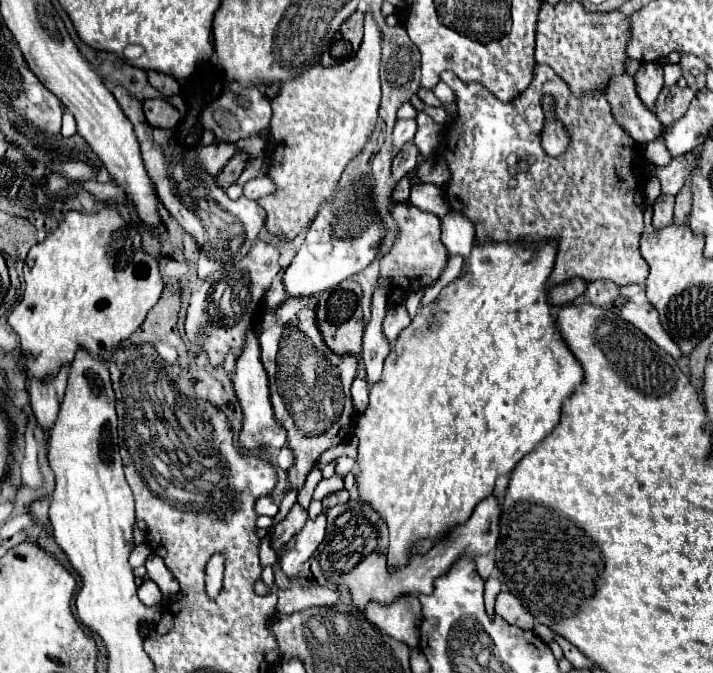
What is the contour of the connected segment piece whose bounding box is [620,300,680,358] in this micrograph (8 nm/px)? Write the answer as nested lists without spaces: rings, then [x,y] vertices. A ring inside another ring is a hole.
[[[628,300],[624,302],[624,306],[620,308],[620,316],[638,326],[638,330],[642,330],[652,342],[656,342],[664,352],[672,354],[674,358],[680,358],[678,354],[678,346],[674,346],[672,338],[662,330],[660,326],[660,320],[658,320],[658,312],[648,304],[648,302],[634,302],[634,300]]]

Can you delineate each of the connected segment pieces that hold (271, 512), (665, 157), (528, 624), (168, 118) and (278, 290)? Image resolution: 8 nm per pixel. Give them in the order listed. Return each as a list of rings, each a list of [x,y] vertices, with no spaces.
[[[264,496],[264,498],[260,498],[260,500],[256,500],[256,504],[254,504],[254,510],[258,512],[258,514],[264,514],[264,516],[270,516],[270,518],[274,518],[276,514],[278,514],[278,506],[268,498],[268,496]]]
[[[661,140],[646,143],[643,153],[648,160],[660,167],[668,165],[671,161],[671,156]]]
[[[506,592],[498,594],[496,614],[502,616],[512,626],[518,626],[522,630],[532,630],[534,628],[534,618],[528,614],[528,610],[522,606],[522,602],[518,602],[518,598],[514,598],[512,594],[506,594]]]
[[[164,102],[164,106],[142,106],[142,108],[144,108],[144,116],[148,124],[154,128],[172,130],[180,118],[178,112],[168,102]]]
[[[280,272],[280,274],[274,278],[272,288],[270,288],[270,292],[266,294],[266,298],[264,298],[264,310],[268,308],[268,312],[274,312],[274,308],[280,308],[280,304],[284,304],[284,298],[286,298],[286,294],[284,294],[282,272]]]

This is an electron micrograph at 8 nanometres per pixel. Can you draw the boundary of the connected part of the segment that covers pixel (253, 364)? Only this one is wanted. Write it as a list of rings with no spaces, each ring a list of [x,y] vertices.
[[[248,330],[246,346],[242,356],[236,360],[236,376],[234,376],[236,398],[242,408],[242,430],[240,430],[240,448],[242,450],[260,450],[260,448],[282,448],[286,446],[286,430],[276,424],[268,394],[268,376],[260,362],[260,346],[254,330]]]

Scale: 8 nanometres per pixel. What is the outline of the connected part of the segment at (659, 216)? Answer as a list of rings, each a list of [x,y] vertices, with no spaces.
[[[658,196],[654,202],[654,216],[652,216],[652,226],[656,230],[670,226],[672,224],[672,210],[674,210],[674,196]]]

